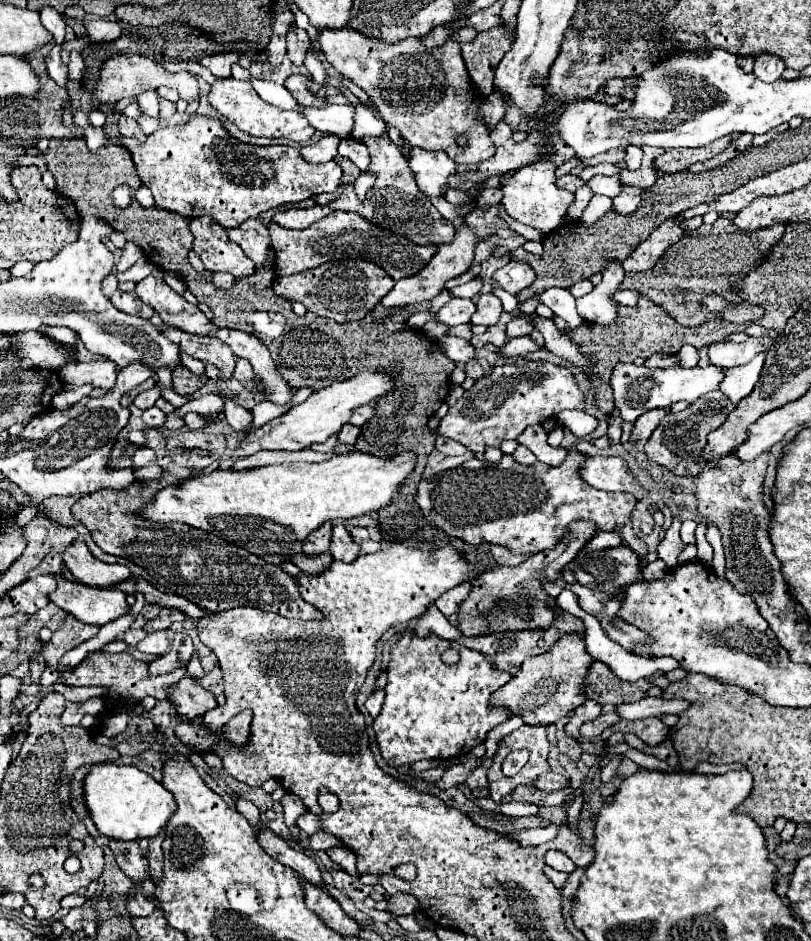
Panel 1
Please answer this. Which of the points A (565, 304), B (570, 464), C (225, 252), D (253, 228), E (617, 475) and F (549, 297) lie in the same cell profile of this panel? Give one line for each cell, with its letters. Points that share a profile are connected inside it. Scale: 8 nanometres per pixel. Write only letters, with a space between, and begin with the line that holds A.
A F
B
C
D
E

